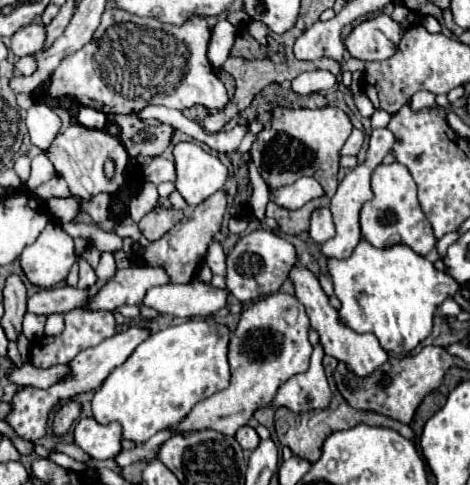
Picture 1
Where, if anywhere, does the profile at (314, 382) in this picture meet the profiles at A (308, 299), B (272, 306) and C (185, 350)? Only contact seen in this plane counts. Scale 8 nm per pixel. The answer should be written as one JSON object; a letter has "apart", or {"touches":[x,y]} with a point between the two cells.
{"A":{"touches":[322,348]},"B":{"touches":[293,374]},"C":"apart"}

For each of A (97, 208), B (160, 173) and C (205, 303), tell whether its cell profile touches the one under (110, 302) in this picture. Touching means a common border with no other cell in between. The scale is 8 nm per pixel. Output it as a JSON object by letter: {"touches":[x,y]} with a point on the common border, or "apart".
{"A":"apart","B":"apart","C":{"touches":[151,288]}}

